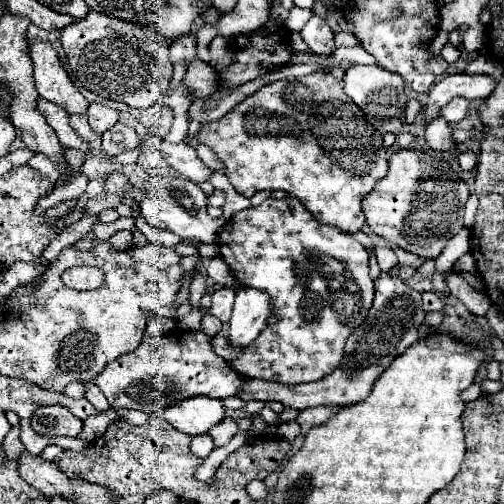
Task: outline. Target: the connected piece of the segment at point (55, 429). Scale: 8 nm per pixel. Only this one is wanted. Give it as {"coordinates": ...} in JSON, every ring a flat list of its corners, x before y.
{"coordinates":[[60,405,40,407,32,415,32,429,38,435,50,437,50,439,60,437,60,435,78,437,82,427,84,427,84,421,78,419,76,415,72,415,66,407,60,407]]}

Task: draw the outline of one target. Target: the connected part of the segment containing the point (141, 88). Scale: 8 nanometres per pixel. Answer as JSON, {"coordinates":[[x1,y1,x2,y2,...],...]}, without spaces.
{"coordinates":[[90,11,90,17,68,25,62,31,60,41,70,71,78,77,78,85,104,99,144,109,162,99,162,93,172,79,172,69,166,67,168,43,154,39,150,27,130,27,130,23,122,23,122,19,110,19,108,15]]}

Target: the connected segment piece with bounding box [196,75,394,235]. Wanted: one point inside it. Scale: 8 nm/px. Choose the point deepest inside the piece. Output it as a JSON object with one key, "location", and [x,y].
{"location":[312,142]}

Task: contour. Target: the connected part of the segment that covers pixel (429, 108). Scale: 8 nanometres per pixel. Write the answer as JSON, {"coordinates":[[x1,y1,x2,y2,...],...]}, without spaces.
{"coordinates":[[446,75,428,93,428,105,424,107,424,127,440,115,440,109,456,95,472,99,488,97,496,87,496,81,486,75]]}

